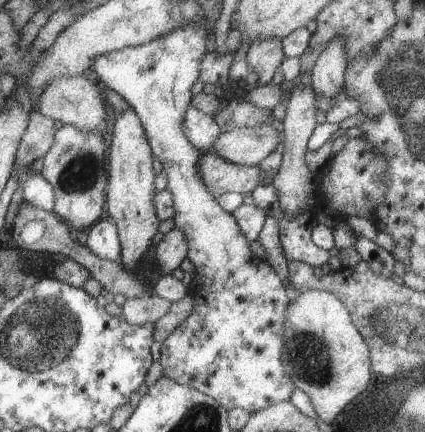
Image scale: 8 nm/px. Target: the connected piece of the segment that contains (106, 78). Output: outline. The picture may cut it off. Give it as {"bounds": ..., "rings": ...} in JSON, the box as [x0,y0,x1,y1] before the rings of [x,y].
{"bounds":[92,19,296,414],"rings":[[[196,19],[150,42],[96,57],[92,72],[104,86],[120,94],[142,121],[151,151],[163,164],[163,171],[168,177],[166,190],[172,193],[174,199],[173,221],[187,238],[187,257],[194,264],[194,280],[190,286],[194,299],[192,314],[161,343],[162,376],[214,398],[224,410],[244,408],[252,414],[270,405],[290,401],[296,388],[295,382],[286,374],[281,357],[285,318],[293,298],[288,296],[288,286],[284,286],[276,269],[256,256],[256,248],[252,248],[252,241],[239,227],[233,213],[224,209],[207,189],[199,175],[202,152],[183,131],[183,120],[194,98],[190,89],[200,79],[202,62],[209,52],[208,42],[209,30],[205,20]]]}

